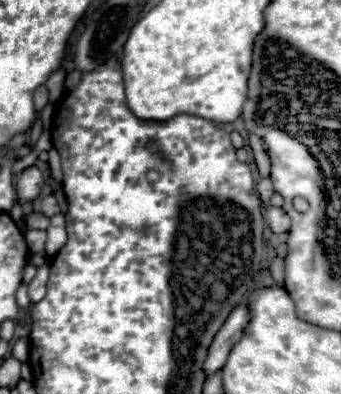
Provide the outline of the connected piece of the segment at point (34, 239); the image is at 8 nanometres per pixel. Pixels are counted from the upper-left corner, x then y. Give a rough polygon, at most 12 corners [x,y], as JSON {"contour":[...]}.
{"contour":[[24,229],[30,253],[44,253],[46,231]]}

